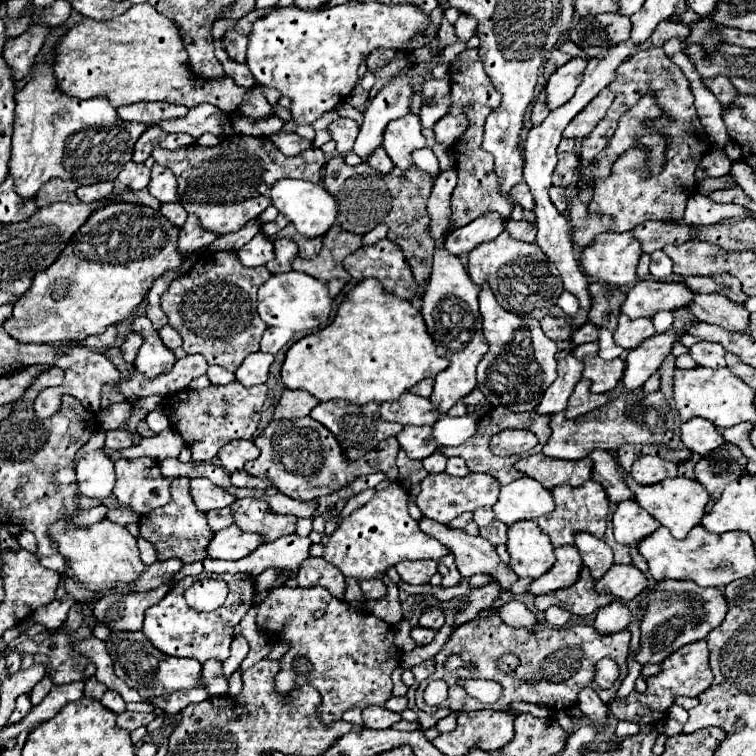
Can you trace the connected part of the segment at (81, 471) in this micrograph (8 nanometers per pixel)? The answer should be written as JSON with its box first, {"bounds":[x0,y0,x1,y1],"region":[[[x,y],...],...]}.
{"bounds":[77,450,115,498],"region":[[[103,450],[87,452],[77,462],[77,484],[83,496],[89,498],[111,496],[115,484],[113,460]]]}

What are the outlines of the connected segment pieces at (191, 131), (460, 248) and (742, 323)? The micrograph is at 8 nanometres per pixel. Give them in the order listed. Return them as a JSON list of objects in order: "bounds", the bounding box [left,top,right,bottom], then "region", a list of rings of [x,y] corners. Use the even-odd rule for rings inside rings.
[{"bounds":[157,104,229,138],"region":[[[199,104],[191,108],[187,116],[175,118],[175,120],[161,120],[157,126],[161,126],[161,130],[171,134],[185,132],[193,138],[199,138],[205,132],[223,136],[223,122],[229,122],[229,114],[219,112],[213,104]]]},{"bounds":[445,214,505,256],"region":[[[485,214],[477,220],[473,220],[467,226],[461,226],[459,230],[453,230],[445,238],[445,250],[459,256],[471,252],[475,246],[495,240],[505,230],[505,218],[495,214]]]},{"bounds":[687,294,749,332],"region":[[[695,294],[695,300],[687,308],[701,322],[717,324],[717,326],[723,326],[725,330],[731,330],[731,332],[749,332],[749,312],[741,304],[735,304],[735,302],[731,302],[729,298],[725,298],[721,294]]]}]

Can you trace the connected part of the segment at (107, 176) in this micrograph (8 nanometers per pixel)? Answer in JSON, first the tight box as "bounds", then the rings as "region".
{"bounds":[9,64,149,200],"region":[[[39,64],[29,82],[16,92],[9,176],[15,180],[15,192],[23,200],[37,196],[39,188],[51,180],[75,180],[79,184],[95,184],[115,180],[133,156],[133,146],[149,128],[147,124],[119,120],[111,102],[103,96],[87,102],[71,98],[55,84],[53,66]]]}

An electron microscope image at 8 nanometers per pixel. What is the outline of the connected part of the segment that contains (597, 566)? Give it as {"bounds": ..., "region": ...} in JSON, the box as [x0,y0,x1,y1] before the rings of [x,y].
{"bounds":[575,534,615,580],"region":[[[577,534],[575,546],[579,548],[583,564],[591,570],[591,576],[595,580],[599,580],[615,564],[613,550],[593,534]]]}

